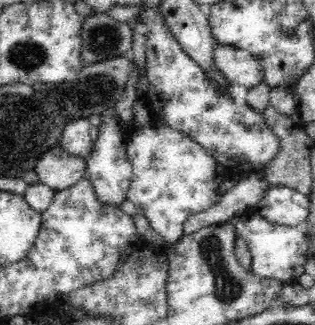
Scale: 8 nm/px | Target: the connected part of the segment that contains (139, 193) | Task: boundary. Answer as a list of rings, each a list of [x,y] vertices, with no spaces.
[[[152,117],[150,121],[145,123],[143,126],[132,132],[131,138],[127,143],[127,157],[132,166],[132,179],[128,186],[126,198],[133,202],[137,212],[141,215],[145,215],[151,227],[155,229],[164,240],[167,242],[167,247],[174,246],[183,236],[183,223],[187,220],[189,215],[195,214],[196,212],[209,208],[213,203],[216,203],[220,199],[220,195],[217,193],[217,188],[221,186],[224,178],[229,174],[229,168],[219,164],[205,149],[203,149],[197,142],[192,140],[188,134],[171,128],[163,119]]]

